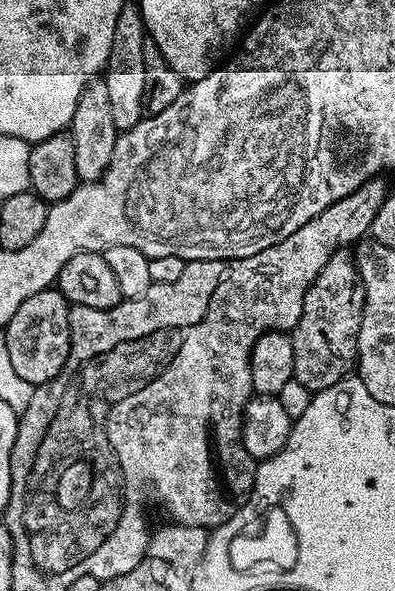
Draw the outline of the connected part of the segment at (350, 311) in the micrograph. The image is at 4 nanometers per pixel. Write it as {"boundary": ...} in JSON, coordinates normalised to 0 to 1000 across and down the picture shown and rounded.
{"boundary":[[[861,423],[823,443],[823,457],[782,484],[762,538],[734,563],[742,579],[747,643],[790,667],[891,635],[909,599],[909,553],[919,536],[919,497],[899,435]]]}

